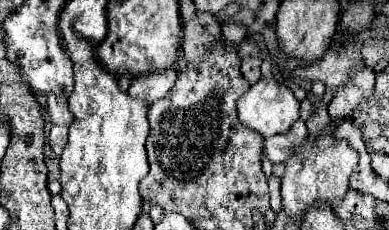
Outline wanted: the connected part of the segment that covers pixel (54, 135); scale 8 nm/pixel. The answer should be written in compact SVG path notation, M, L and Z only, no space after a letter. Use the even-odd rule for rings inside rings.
M53 126L49 132L49 144L55 154L61 154L63 146L67 144L67 126Z

